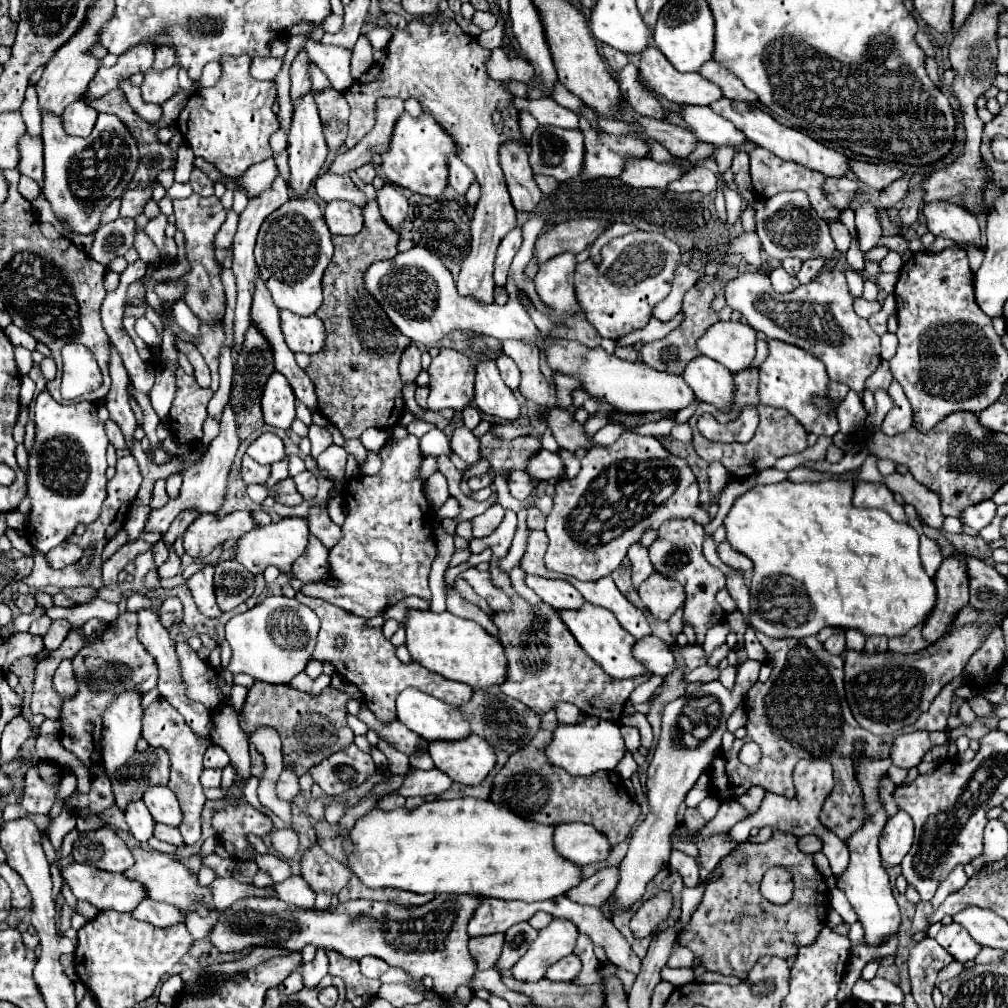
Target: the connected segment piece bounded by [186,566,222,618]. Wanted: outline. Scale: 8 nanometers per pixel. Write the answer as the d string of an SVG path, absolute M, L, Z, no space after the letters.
M205 566L186 580L186 584L192 590L192 596L196 600L196 606L200 608L202 614L206 614L210 618L216 618L222 614L214 600L214 573L213 566Z

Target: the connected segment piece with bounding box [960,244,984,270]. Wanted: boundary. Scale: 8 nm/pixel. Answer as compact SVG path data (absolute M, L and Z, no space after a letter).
M970 244L970 246L960 246L960 248L966 250L968 260L970 260L970 268L972 268L972 270L978 270L978 266L980 266L982 260L984 260L984 248L974 246L974 244Z

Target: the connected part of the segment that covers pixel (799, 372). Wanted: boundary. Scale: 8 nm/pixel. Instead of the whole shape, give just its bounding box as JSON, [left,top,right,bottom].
[758,340,838,436]

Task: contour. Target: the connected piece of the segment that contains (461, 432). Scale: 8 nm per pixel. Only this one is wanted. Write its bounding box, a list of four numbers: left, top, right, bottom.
[450,426,480,464]

